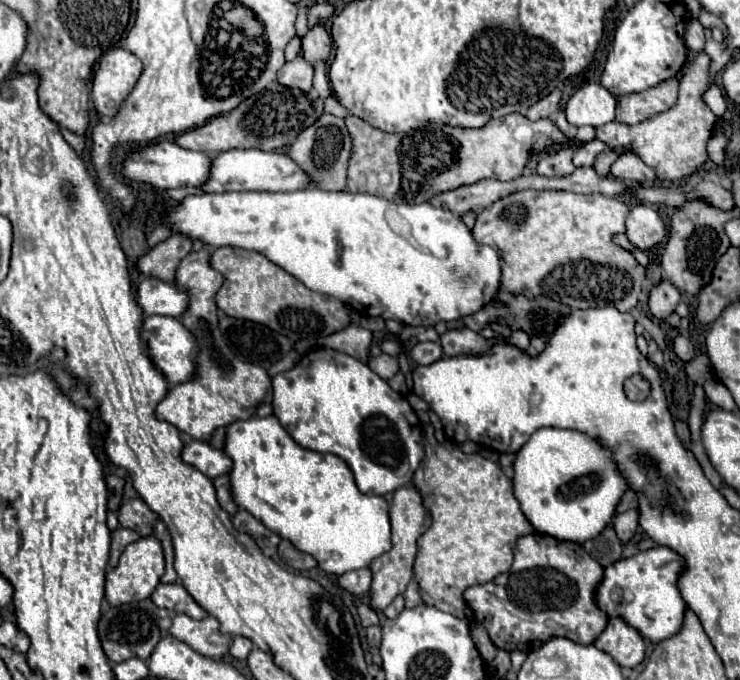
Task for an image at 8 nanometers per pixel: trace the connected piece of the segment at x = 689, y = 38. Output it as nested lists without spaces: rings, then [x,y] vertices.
[[[692,19],[692,21],[688,23],[684,41],[686,41],[686,45],[688,45],[690,49],[694,49],[694,51],[701,51],[704,48],[705,29],[698,19]]]

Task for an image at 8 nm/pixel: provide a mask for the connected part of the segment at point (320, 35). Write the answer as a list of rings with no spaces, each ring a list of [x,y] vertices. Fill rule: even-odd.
[[[322,23],[308,29],[308,33],[302,37],[302,53],[304,53],[304,59],[310,63],[328,59],[330,51],[332,51],[332,37]]]

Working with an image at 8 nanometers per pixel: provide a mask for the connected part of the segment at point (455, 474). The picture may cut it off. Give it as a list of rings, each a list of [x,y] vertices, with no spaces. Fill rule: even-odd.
[[[430,441],[426,457],[412,477],[412,485],[432,515],[432,525],[418,539],[414,581],[420,585],[424,605],[466,619],[462,593],[466,587],[484,585],[510,569],[512,547],[520,535],[534,533],[534,527],[520,511],[512,495],[512,483],[502,469],[482,455],[466,455],[456,445]]]

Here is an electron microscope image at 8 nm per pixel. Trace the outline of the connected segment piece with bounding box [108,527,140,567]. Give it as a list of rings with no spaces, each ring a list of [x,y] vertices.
[[[124,527],[114,529],[112,531],[112,545],[110,545],[110,561],[108,561],[110,567],[116,567],[118,557],[124,551],[124,547],[138,541],[138,539],[140,539],[140,535],[136,531],[132,531],[132,529],[124,529]]]

